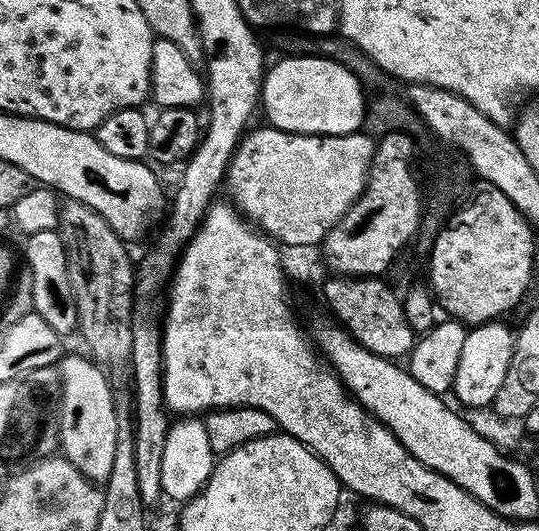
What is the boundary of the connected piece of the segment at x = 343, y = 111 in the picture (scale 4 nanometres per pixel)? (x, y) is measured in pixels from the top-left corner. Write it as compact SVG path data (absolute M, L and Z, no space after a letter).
M286 55L264 74L261 110L273 128L288 133L328 136L359 132L364 124L366 95L348 68L319 55Z

